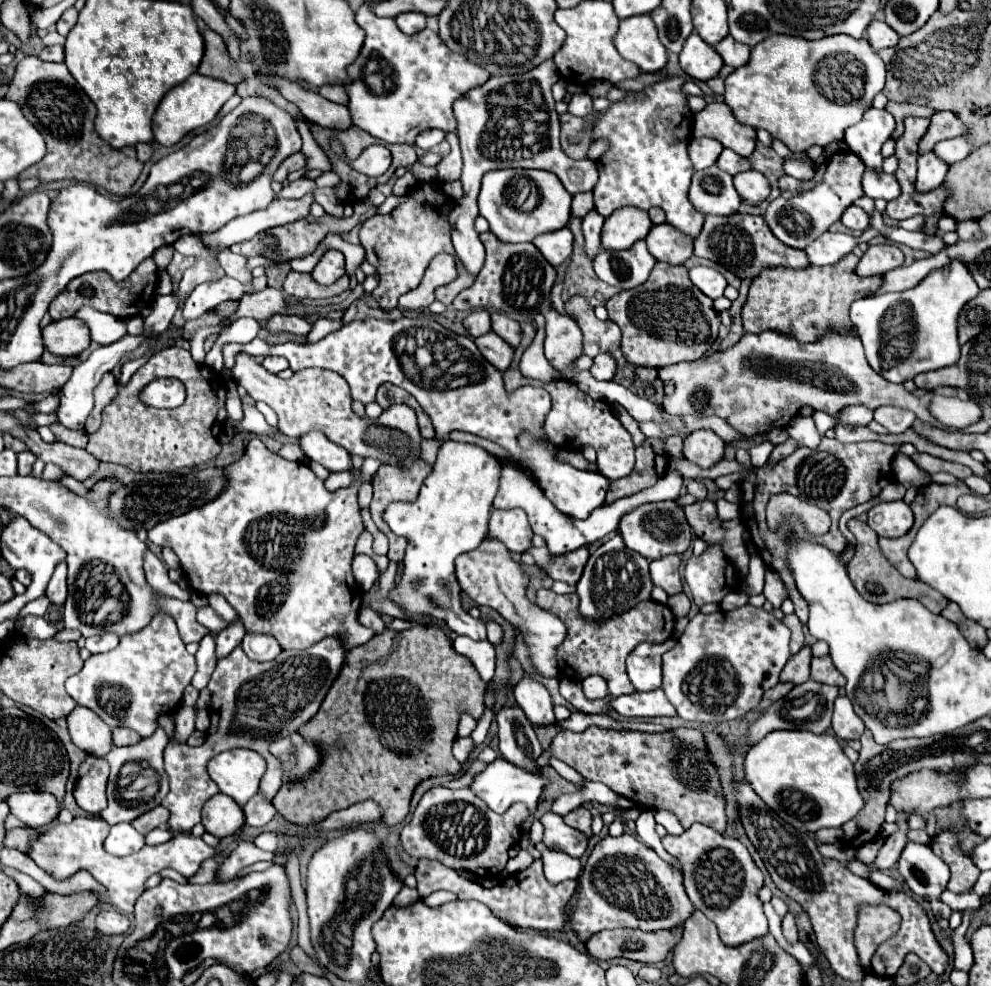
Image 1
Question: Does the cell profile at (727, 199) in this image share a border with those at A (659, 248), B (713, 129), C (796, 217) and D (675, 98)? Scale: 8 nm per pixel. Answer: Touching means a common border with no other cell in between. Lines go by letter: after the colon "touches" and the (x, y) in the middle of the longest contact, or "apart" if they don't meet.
A: apart
B: apart
C: apart
D: touches (689, 199)

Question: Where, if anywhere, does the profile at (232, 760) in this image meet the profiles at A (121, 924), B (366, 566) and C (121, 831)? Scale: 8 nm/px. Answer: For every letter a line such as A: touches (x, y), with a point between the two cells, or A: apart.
A: apart
B: apart
C: apart

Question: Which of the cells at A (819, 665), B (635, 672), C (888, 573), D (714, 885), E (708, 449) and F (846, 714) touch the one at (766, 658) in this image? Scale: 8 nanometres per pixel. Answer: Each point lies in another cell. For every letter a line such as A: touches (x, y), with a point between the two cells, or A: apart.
A: apart
B: touches (661, 662)
C: apart
D: apart
E: apart
F: apart

